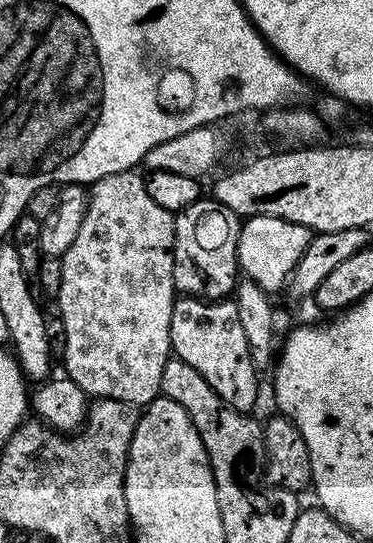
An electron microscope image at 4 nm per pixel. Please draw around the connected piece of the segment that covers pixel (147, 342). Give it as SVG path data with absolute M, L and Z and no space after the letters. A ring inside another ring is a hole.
M97 188L88 191L89 207L83 216L83 224L79 224L79 236L71 243L71 248L67 248L65 258L71 260L77 267L72 270L69 264L63 265L63 284L59 284L59 292L55 295L55 302L59 309L59 317L63 320L64 327L67 330L67 346L63 355L65 361L64 373L70 380L81 389L90 399L110 398L126 402L138 408L144 408L149 403L157 399L161 394L161 381L163 380L163 368L167 368L173 345L171 344L171 312L175 301L175 291L173 289L173 245L175 244L175 224L173 223L175 215L167 212L167 208L159 208L155 200L149 202L149 214L145 214L145 206L129 206L133 202L133 194L141 194L141 190L100 190ZM101 206L101 215L97 218L93 230L93 217L97 214L97 209ZM137 358L153 358L153 362L137 362Z

